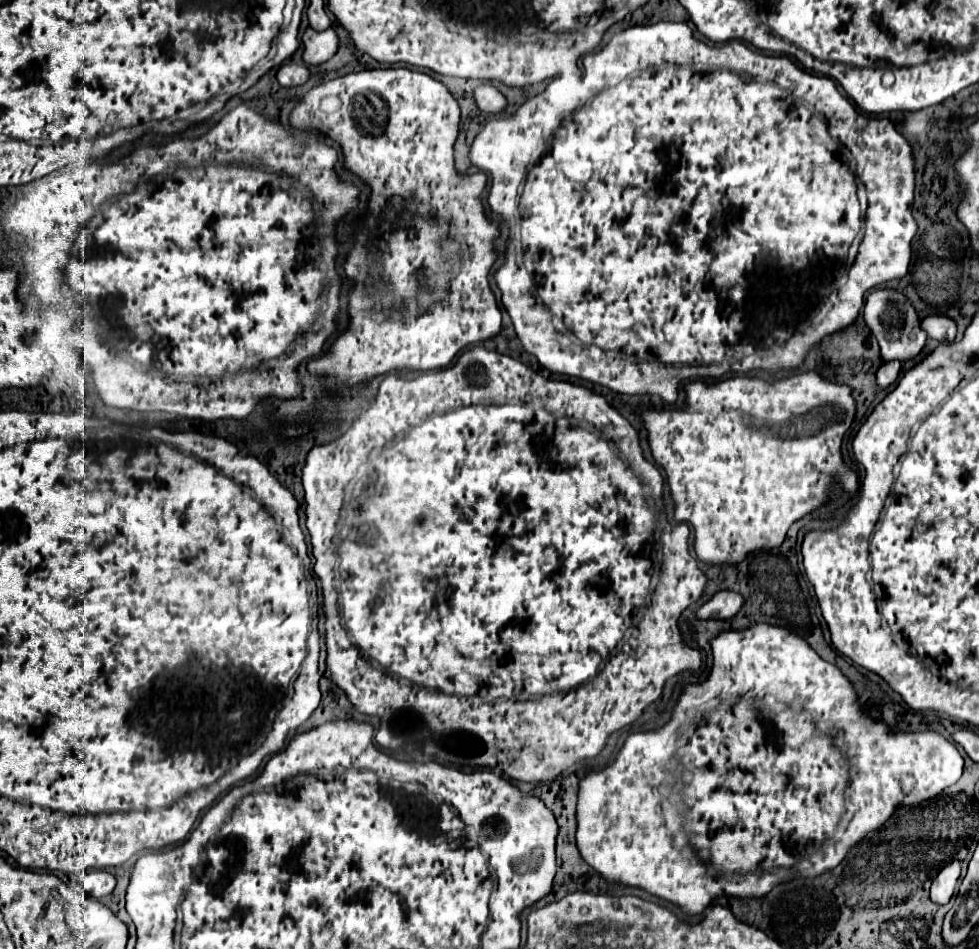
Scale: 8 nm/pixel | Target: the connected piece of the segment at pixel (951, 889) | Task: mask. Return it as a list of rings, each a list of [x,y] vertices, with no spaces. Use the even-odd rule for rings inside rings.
[[[953,860],[943,866],[943,870],[939,871],[937,878],[931,883],[931,900],[935,904],[947,904],[951,900],[951,896],[955,895],[957,888],[957,880],[961,876],[961,862]]]

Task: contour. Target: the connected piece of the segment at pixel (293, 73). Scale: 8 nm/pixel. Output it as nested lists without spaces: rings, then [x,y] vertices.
[[[283,64],[277,70],[277,80],[281,86],[301,86],[309,80],[309,68],[303,64]]]

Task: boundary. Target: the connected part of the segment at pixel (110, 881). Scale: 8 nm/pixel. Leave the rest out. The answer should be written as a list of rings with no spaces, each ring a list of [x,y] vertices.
[[[91,870],[91,872],[81,876],[81,884],[89,896],[101,898],[101,896],[107,896],[113,892],[115,878],[103,870]]]

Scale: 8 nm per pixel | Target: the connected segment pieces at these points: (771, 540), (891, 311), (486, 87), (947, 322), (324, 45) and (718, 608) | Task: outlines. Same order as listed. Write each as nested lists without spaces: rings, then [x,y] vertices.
[[[807,372],[807,374],[793,374],[787,380],[779,380],[773,384],[767,384],[763,380],[757,380],[757,377],[750,376],[731,377],[713,385],[694,381],[685,386],[684,391],[687,403],[684,409],[649,410],[643,414],[643,420],[649,432],[653,458],[667,472],[667,482],[671,488],[671,496],[675,500],[675,518],[681,522],[689,522],[695,528],[695,550],[703,562],[711,562],[711,564],[739,562],[745,558],[747,552],[753,552],[757,548],[781,546],[789,526],[825,502],[827,486],[831,482],[831,476],[837,472],[839,478],[843,480],[843,488],[847,493],[854,494],[858,491],[859,479],[856,470],[841,460],[841,440],[855,418],[855,400],[851,400],[851,388],[843,388],[839,384],[827,384],[825,380],[819,380],[815,372]]]
[[[875,290],[873,294],[867,296],[863,314],[865,314],[867,326],[871,328],[873,336],[877,338],[877,342],[881,346],[881,358],[885,362],[889,362],[889,360],[899,360],[899,362],[911,360],[925,346],[927,336],[919,328],[917,312],[915,312],[911,302],[901,292],[895,292],[895,290]]]
[[[479,84],[473,90],[473,100],[475,100],[475,104],[477,104],[479,110],[489,112],[489,114],[497,114],[505,106],[503,94],[495,86],[491,86],[491,84]]]
[[[927,316],[921,322],[921,328],[927,332],[927,336],[931,340],[937,342],[953,342],[955,340],[955,322],[951,322],[951,318],[947,316]]]
[[[331,26],[323,32],[307,28],[303,34],[303,60],[307,64],[321,64],[329,60],[339,48],[339,34]]]
[[[723,590],[717,592],[709,602],[705,602],[699,610],[699,618],[719,618],[719,620],[729,620],[733,618],[745,604],[743,594],[733,592],[733,590]]]

